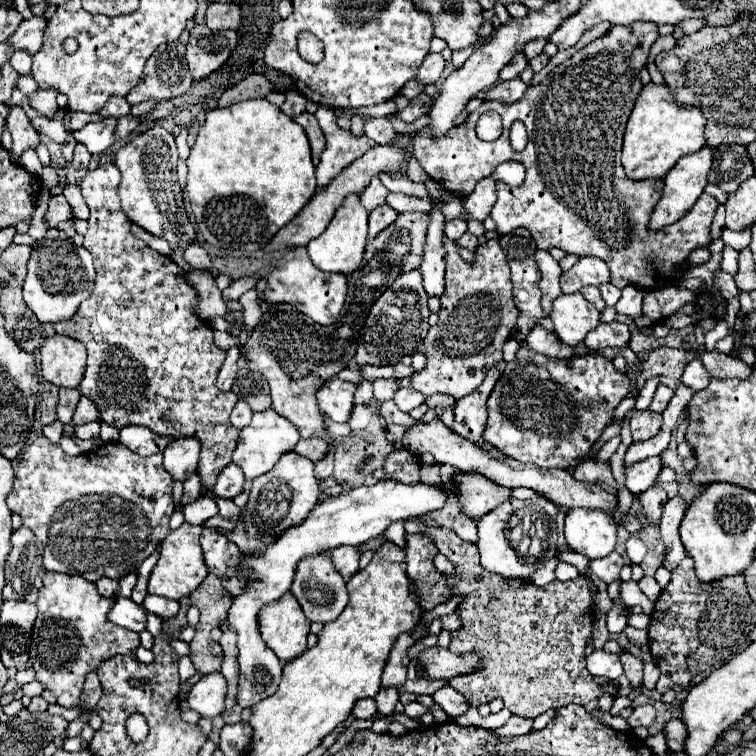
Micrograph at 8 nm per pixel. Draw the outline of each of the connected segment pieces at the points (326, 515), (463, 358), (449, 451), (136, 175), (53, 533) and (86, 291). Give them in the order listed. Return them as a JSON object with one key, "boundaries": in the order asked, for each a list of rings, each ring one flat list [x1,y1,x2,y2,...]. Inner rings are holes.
{"boundaries":[[[380,480,374,486,360,486,342,492,340,496,328,496,314,506,308,518,300,526,288,528,278,540,264,550,264,556,256,558,252,554,244,554,242,568,238,570,240,576,256,574,258,580,248,582,244,594,236,596,230,610,228,622,238,632,238,662,240,662,240,682,236,702,242,708,250,708,256,702,272,696,278,690,282,664,276,654,260,640,258,634,258,612,264,604,270,604,282,598,294,580,296,564,310,554,318,554,324,550,334,550,338,546,360,546,370,538,384,534,384,530,398,520,412,520,420,518,428,512,440,510,446,498,454,492,454,488,440,488,428,484,400,484,396,480]],[[442,238,444,250,446,250,446,292,442,294,440,302,442,308,438,312,438,324,430,328,426,340,424,340,424,354,428,358,428,366,424,372,414,372,410,376,412,388,422,392,424,396,430,394,450,394,456,400,472,394,482,382,488,372,496,362,502,360,502,346,510,338,514,326,516,326,516,306,512,300,512,282,510,282,510,268,506,262,506,256,498,244,498,240,488,240,484,246,476,248,476,262,474,266,468,266,460,254,456,242]],[[432,420,430,424,426,422,416,422,402,440,404,448,408,448,412,454,420,456,424,452,430,452,436,462,440,464,450,464,454,466,458,472,476,472,486,476,488,480,506,486,506,488,530,488,542,496,546,496,548,500,552,500,556,506,566,506,566,508,590,508,590,510,608,510,610,518,616,522,616,508,618,508,618,498,616,494,606,492,600,484,588,484,588,482,578,482,572,472,568,470,544,470,536,464,524,464,518,462,498,450,486,452,480,446,464,440,462,436,456,436,454,432,450,432,442,420]],[[154,126,148,132,136,136,132,142,122,146,114,156,114,164,122,174,120,200,124,214,128,214,128,220,138,224,146,232,168,240,172,248,170,256,178,248,186,250,188,244,196,240,194,226,190,224,184,208,182,188,176,176,176,162,178,162,178,152,174,136,160,126]],[[40,436,20,458,14,488,8,494,8,508,16,512,22,518,22,524,32,528,36,538,44,544,46,570,76,574,90,582,98,582,104,576,120,580,122,576,136,572,168,536,168,522,174,512,172,478,162,466,162,454,144,458,124,448,124,444,112,442,94,452,68,456,58,444]],[[52,228,46,232,44,240,32,246,28,276,24,282,24,300,40,322,54,324,70,320,78,310,80,302,90,296,92,284,94,284,94,266,90,252,82,246,74,246,74,242,64,232]]]}

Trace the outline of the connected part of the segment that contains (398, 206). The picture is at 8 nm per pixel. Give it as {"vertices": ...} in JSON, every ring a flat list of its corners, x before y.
{"vertices":[[388,194,386,200,388,206,392,206,396,212,428,212,432,208,430,202,424,202,420,198,414,196,406,196,406,194]]}

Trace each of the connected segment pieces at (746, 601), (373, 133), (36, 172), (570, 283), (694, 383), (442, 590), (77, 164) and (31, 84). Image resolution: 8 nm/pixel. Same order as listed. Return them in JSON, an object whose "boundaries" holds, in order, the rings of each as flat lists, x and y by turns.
{"boundaries":[[[686,556,672,572,672,580,662,590,650,616,648,644,654,662,662,672,656,690,660,694,666,694,668,690,682,692,694,678,710,674,736,656,742,650,742,644,748,642,748,632,754,628,750,604,752,598,742,574,714,582,700,582,692,558]],[[368,118,364,124,364,134,376,144,392,144,398,132,392,128,388,118]],[[26,148,26,156,22,156,18,164,20,164,30,176,34,176,34,178,38,178,38,180,42,178,42,164,40,164,34,148]],[[580,258,568,272,562,272,560,276,560,286,564,294,578,292,586,284,600,286,610,280,610,272,604,260,598,258]],[[692,360,684,374,682,374,682,382,694,390,704,390,710,384,710,374,706,372,702,360]],[[406,534,406,564,408,578,412,582,412,592,422,604,422,614,434,610,438,604,444,604,452,598,452,590,446,578,436,570,434,556,438,554,436,544,432,544,426,534]],[[76,144,76,150,74,150,74,160,72,160,72,166,76,170,86,170,88,168,88,162,90,162,92,154,82,146,82,144]],[[18,76,16,88,18,88,24,96,30,96,30,94,34,94,34,92,38,90,38,84,36,84,36,80,32,80,32,76]]]}

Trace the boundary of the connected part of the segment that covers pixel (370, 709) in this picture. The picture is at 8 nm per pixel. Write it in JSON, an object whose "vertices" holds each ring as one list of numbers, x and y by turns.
{"vertices":[[364,698,364,700,358,700,356,702,356,706,354,706,354,718,364,718,364,720,368,720,368,718,372,718,374,714,376,714,376,702,374,702,374,698]]}

